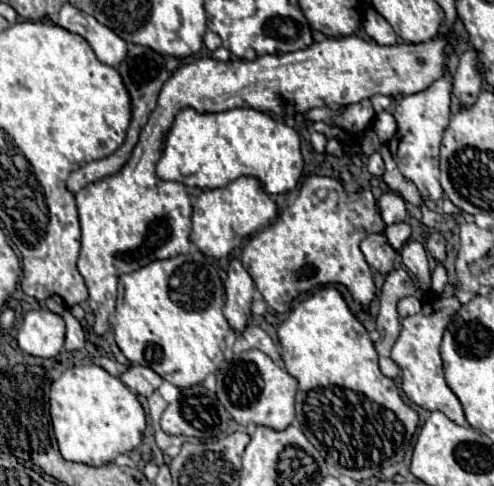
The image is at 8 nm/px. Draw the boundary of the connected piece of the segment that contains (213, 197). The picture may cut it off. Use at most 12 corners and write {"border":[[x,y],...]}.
{"border":[[256,177],[206,189],[192,235],[204,255],[226,257],[278,217]]}

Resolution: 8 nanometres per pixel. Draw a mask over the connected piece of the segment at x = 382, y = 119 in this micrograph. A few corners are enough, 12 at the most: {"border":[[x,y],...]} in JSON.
{"border":[[378,113],[372,129],[380,141],[390,141],[396,133],[396,119]]}

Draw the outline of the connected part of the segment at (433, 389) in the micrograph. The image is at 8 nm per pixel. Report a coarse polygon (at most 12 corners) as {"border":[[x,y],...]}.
{"border":[[432,295],[402,319],[392,359],[420,407],[466,427],[442,373],[442,333],[460,309]]}

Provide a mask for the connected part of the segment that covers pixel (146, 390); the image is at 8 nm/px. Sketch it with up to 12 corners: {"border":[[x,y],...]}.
{"border":[[132,365],[120,377],[132,391],[150,397],[164,379],[150,367]]}

